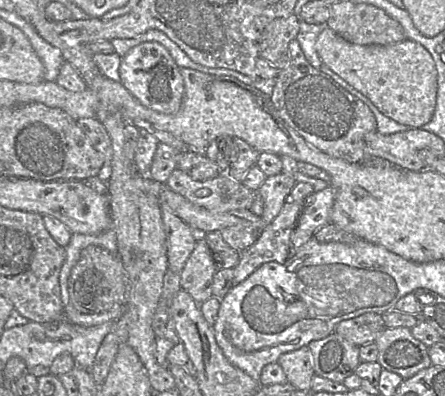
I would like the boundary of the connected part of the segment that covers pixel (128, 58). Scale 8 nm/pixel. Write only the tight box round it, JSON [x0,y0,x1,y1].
[119,42,184,114]

